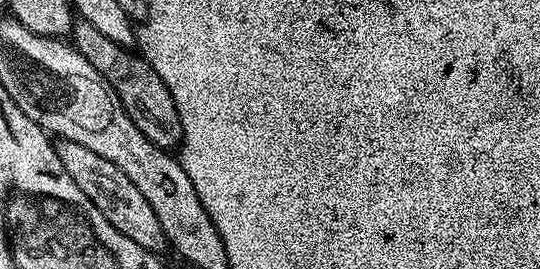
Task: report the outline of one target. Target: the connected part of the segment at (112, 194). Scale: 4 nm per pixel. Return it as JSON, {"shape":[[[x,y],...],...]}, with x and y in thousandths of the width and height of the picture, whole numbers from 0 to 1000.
{"shape":[[[107,513],[102,550],[117,628],[124,628],[124,658],[131,658],[131,673],[139,673],[146,703],[154,703],[176,777],[183,777],[183,792],[191,792],[191,807],[198,807],[198,822],[206,822],[206,836],[213,836],[213,851],[228,866],[228,881],[243,881],[250,911],[285,941],[296,937],[298,914],[307,914],[309,892],[294,836],[294,807],[287,807],[287,777],[272,762],[272,732],[265,732],[265,717],[257,717],[257,703],[250,703],[250,688],[235,673],[230,643],[206,613],[206,599],[198,599],[198,584],[183,584],[183,569],[169,569],[169,554],[130,517]]]}

